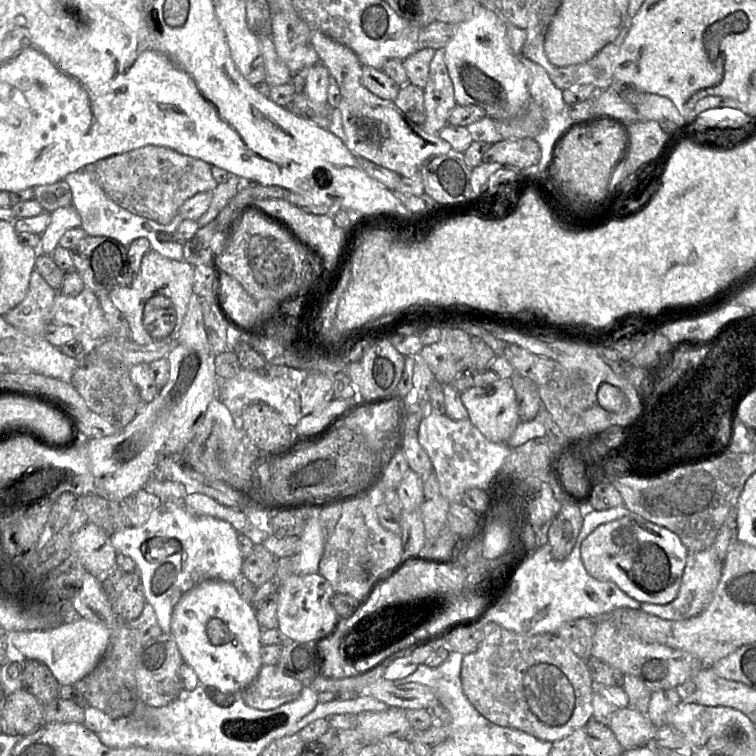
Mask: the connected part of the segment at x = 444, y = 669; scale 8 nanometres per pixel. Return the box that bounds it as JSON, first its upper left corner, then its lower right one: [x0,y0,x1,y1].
[394,652,493,737]

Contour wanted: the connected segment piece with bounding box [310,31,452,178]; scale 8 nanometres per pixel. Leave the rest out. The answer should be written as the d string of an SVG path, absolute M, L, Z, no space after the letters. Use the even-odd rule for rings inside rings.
M320 31L312 33L310 44L340 89L341 102L338 107L346 134L346 146L356 156L394 171L401 178L411 178L431 158L452 150L451 145L438 134L429 134L422 126L408 119L393 101L381 99L365 88L361 83L363 65L350 48Z

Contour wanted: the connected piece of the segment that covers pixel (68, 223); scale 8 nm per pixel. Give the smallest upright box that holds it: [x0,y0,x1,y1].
[39,204,81,255]

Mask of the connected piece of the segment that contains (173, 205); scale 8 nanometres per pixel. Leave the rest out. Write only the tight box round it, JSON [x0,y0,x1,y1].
[83,145,218,224]

